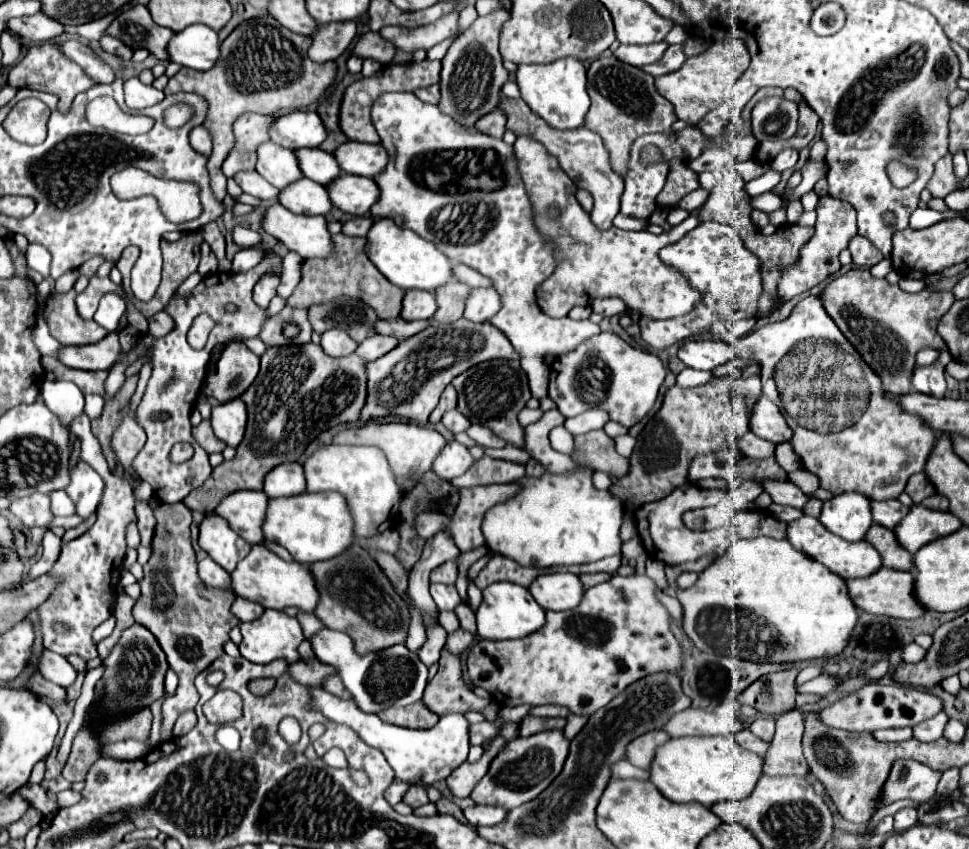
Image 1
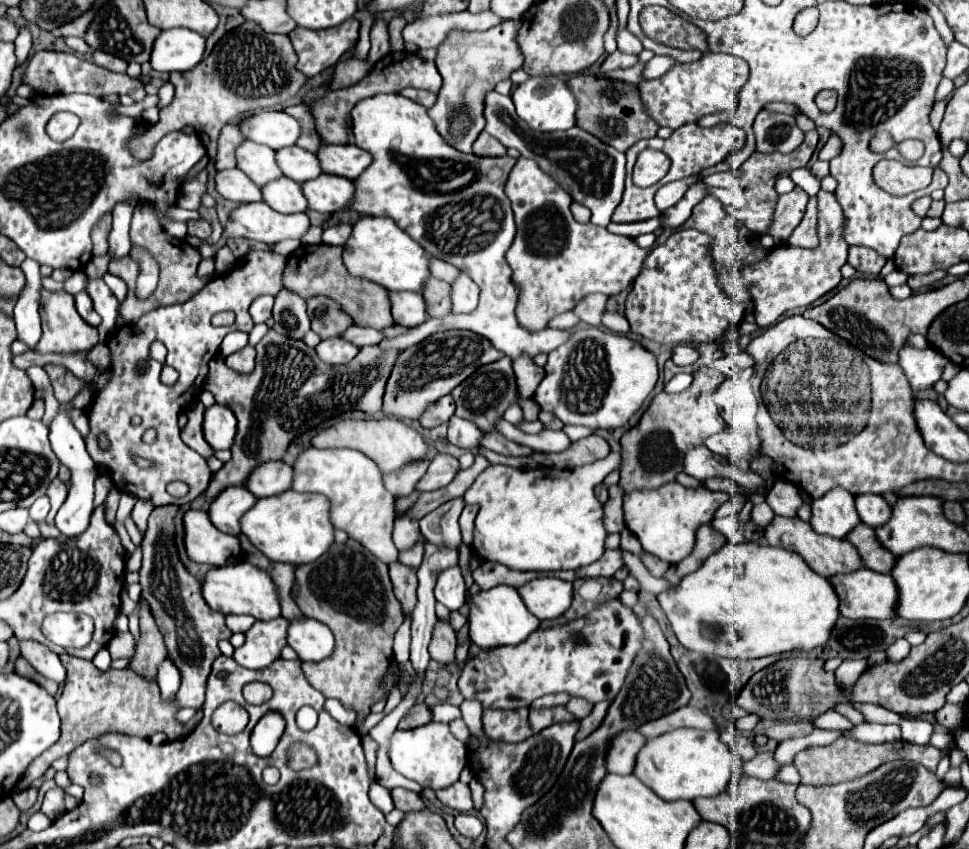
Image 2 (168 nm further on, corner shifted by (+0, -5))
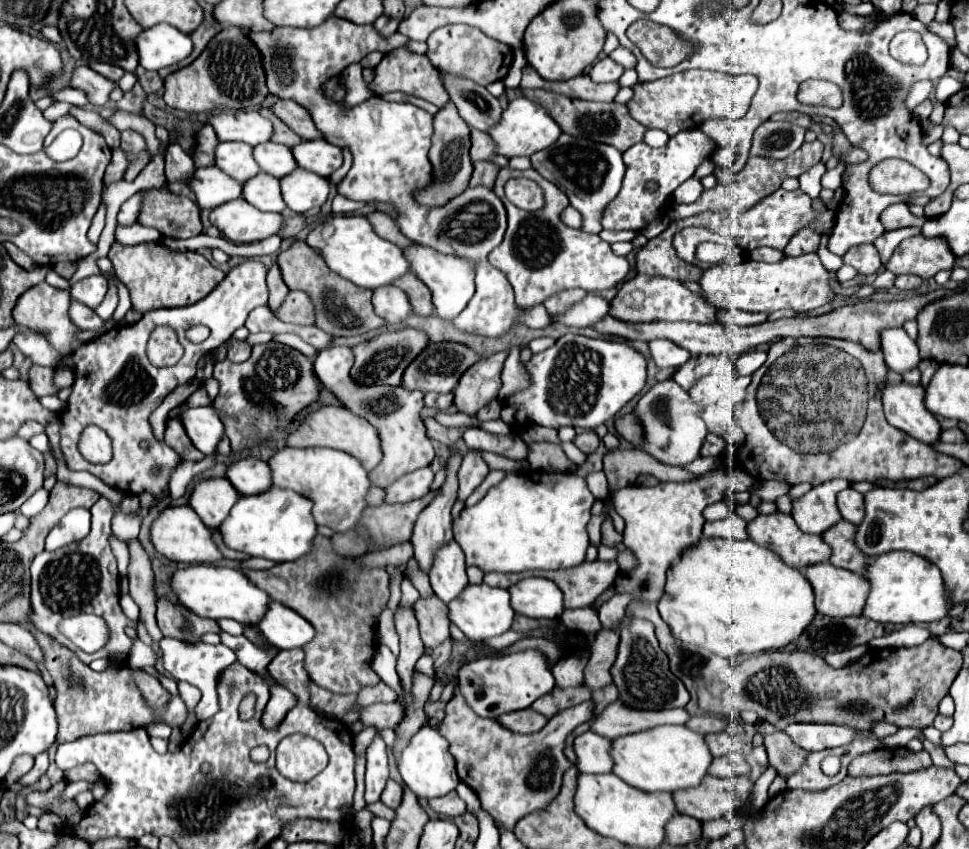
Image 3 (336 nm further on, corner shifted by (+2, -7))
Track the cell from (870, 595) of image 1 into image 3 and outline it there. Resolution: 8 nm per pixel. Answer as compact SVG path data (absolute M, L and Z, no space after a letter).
M831 563L807 567L803 573L813 585L817 613L827 617L861 615L869 595L869 581L865 575L845 571Z

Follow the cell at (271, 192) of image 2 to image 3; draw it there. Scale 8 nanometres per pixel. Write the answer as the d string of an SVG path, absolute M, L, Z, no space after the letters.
M261 173L261 175L255 175L253 179L249 179L243 185L243 197L259 211L281 213L287 207L287 203L283 201L283 195L281 195L279 179L273 175L267 175L267 173Z

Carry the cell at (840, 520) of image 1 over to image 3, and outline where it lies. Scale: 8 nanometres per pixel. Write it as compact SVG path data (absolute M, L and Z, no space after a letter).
M845 479L827 481L819 487L813 487L807 495L793 501L793 519L799 529L805 533L823 535L829 527L839 523L843 517L837 511L837 493L847 489L849 483Z

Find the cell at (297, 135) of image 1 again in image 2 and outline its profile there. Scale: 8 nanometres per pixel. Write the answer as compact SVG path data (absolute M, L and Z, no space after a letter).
M261 111L239 123L239 131L245 139L281 149L293 145L301 133L299 123L283 111Z

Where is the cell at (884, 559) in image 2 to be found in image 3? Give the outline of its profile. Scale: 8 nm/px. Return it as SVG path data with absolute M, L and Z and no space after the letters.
M839 521L835 527L823 533L823 539L833 549L829 563L833 563L835 567L849 569L853 573L865 573L865 567L869 567L869 557L857 547L855 533L857 527L853 523Z

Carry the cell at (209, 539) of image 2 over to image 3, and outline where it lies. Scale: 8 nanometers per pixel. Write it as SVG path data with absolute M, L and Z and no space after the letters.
M167 507L165 511L161 511L161 515L153 521L151 541L161 555L165 555L177 563L181 561L181 563L189 563L189 565L203 565L203 563L217 563L223 559L223 553L215 545L211 531L195 515L195 511L191 507Z

